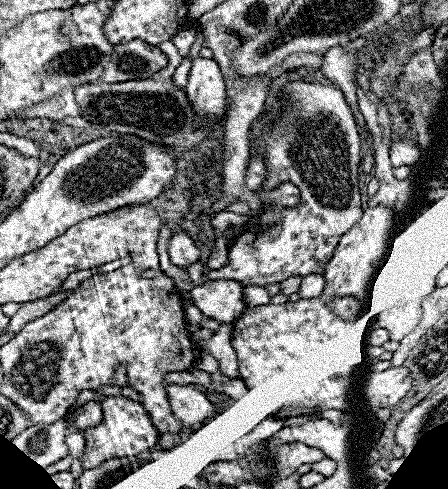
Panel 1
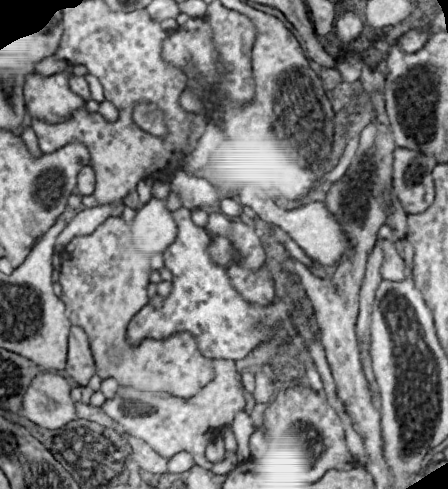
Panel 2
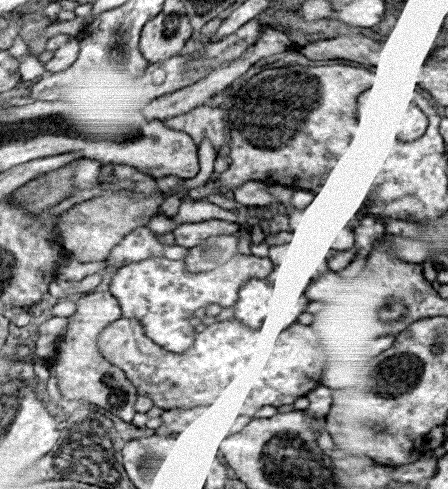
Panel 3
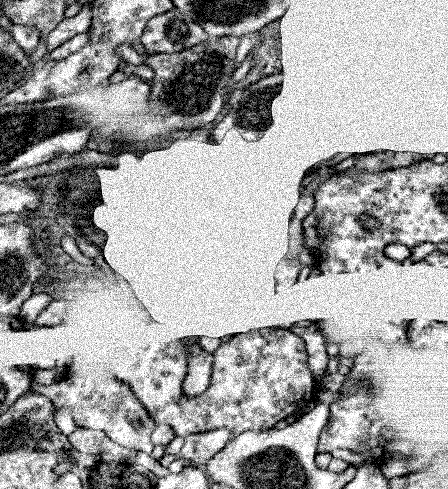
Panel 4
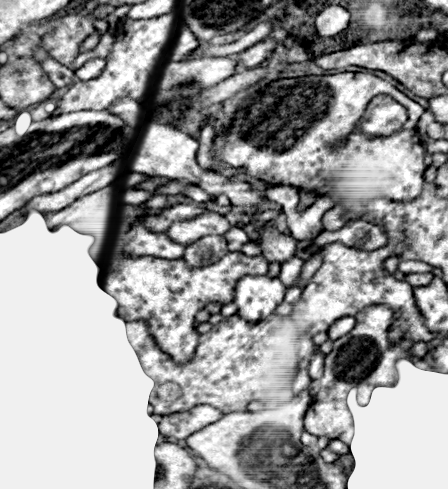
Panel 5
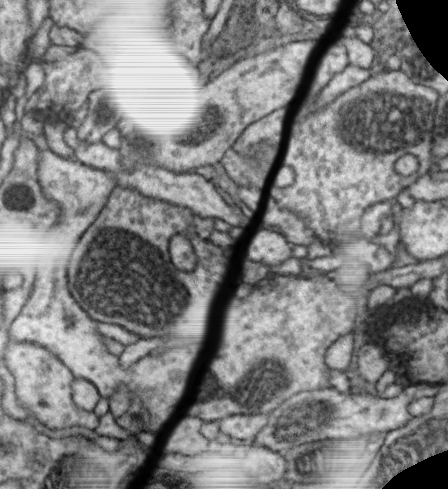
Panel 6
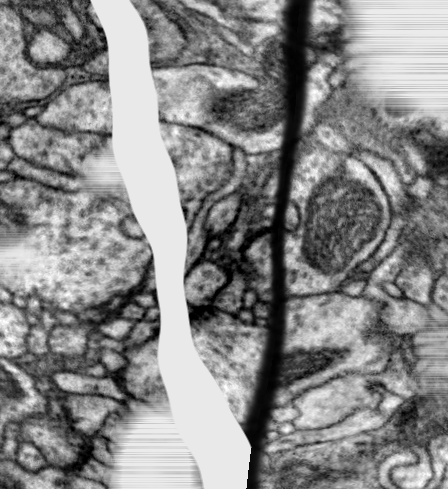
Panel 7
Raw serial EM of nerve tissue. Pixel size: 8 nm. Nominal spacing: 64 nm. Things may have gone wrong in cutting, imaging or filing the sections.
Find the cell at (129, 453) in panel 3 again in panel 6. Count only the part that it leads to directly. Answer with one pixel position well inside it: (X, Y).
(263, 466)

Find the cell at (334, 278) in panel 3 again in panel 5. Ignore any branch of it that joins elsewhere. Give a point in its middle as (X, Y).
(290, 272)

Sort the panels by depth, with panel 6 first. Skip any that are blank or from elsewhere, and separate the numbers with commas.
6, 7, 1, 4, 2, 5, 3

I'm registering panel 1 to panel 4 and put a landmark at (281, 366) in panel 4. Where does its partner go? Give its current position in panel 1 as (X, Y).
(267, 352)

